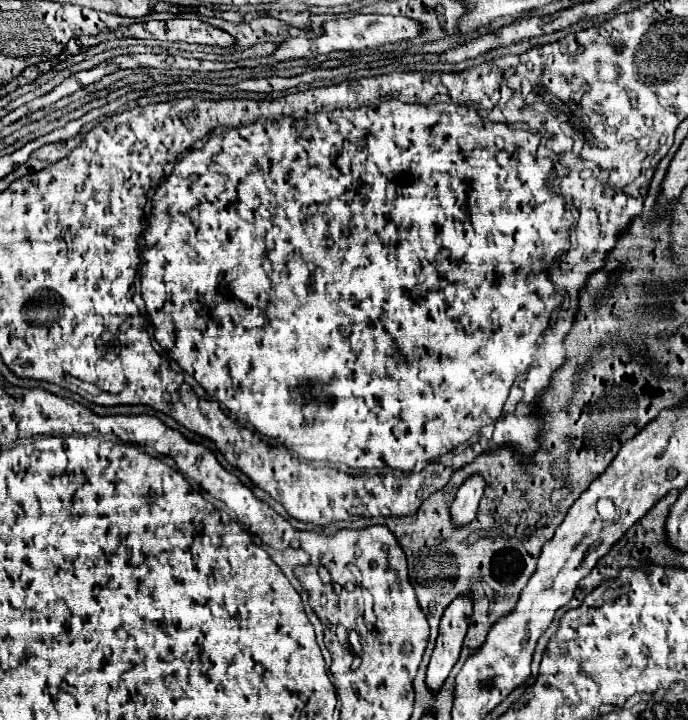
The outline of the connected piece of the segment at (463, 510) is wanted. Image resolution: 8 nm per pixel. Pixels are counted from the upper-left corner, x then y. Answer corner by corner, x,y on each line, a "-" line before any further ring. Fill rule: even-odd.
470,475
470,479
466,479
466,483
458,489
456,499
450,507
450,513
456,525
466,525
476,517
476,509
482,495
484,495
482,475

